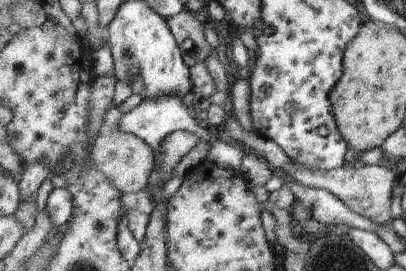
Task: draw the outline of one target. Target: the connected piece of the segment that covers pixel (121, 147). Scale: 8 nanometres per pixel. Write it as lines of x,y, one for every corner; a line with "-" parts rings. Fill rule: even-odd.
112,113
108,115
108,123
104,125
103,131
95,144
93,155
99,169
124,195
139,193
151,185
151,180
157,167
157,154
138,135
120,130
118,117
112,117

